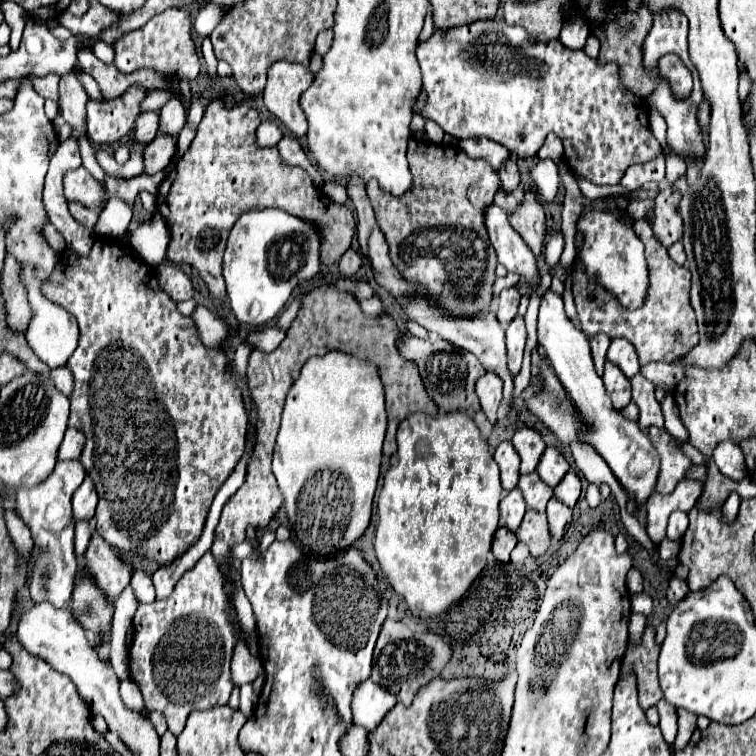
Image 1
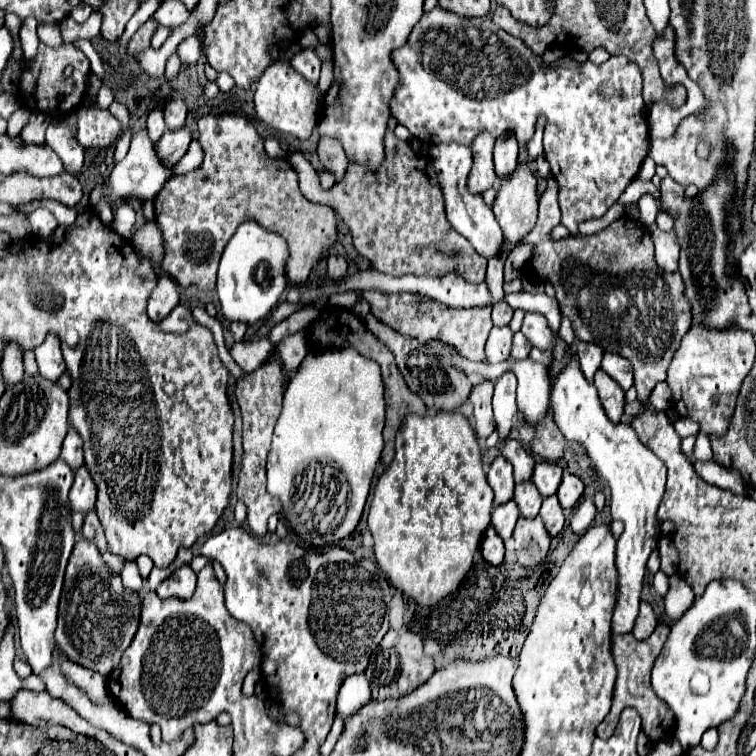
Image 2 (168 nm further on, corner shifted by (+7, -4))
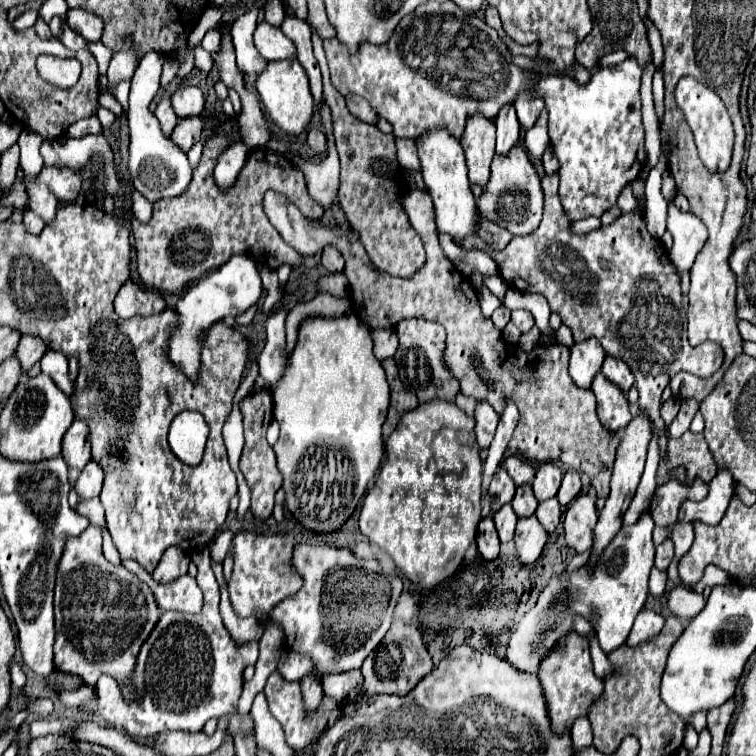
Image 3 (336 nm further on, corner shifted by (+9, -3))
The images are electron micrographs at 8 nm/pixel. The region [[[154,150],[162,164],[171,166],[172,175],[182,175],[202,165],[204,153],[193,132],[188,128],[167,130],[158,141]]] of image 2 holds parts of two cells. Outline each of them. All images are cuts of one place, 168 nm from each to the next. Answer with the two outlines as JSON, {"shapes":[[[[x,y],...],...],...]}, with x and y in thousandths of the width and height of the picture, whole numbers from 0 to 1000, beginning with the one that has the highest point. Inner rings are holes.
{"shapes":[[[[245,167],[239,171],[221,172],[204,188],[204,198],[214,217],[228,220],[245,205],[257,181],[257,176]]],[[[259,180],[249,193],[247,201],[238,209],[238,213],[226,220],[226,228],[229,229],[228,231],[241,231],[255,226],[267,218],[270,202]]]]}

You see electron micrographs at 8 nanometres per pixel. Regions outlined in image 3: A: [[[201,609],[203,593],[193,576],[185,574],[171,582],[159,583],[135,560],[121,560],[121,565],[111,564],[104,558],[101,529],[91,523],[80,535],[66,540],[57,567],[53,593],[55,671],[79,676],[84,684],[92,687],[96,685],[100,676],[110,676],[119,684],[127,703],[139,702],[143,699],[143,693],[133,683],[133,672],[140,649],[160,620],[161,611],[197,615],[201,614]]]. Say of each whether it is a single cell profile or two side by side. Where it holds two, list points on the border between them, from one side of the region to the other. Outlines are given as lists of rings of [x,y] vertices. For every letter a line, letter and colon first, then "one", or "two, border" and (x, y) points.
A: two, border (121, 565), (131, 571), (151, 589), (160, 611)

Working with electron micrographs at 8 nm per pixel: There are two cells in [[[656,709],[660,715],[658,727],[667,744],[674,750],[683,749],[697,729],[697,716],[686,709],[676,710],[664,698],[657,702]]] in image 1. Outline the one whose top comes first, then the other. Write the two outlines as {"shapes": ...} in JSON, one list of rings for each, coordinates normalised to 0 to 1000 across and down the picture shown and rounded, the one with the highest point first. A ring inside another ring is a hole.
{"shapes":[[[[878,923],[869,929],[868,938],[873,946],[870,962],[882,984],[889,987],[893,984],[897,971],[896,939],[888,931],[882,930]]],[[[907,938],[896,939],[896,956],[897,956],[897,971],[893,978],[893,984],[889,985],[892,992],[901,992],[909,984],[917,968],[922,964],[922,947],[913,943]]]]}

